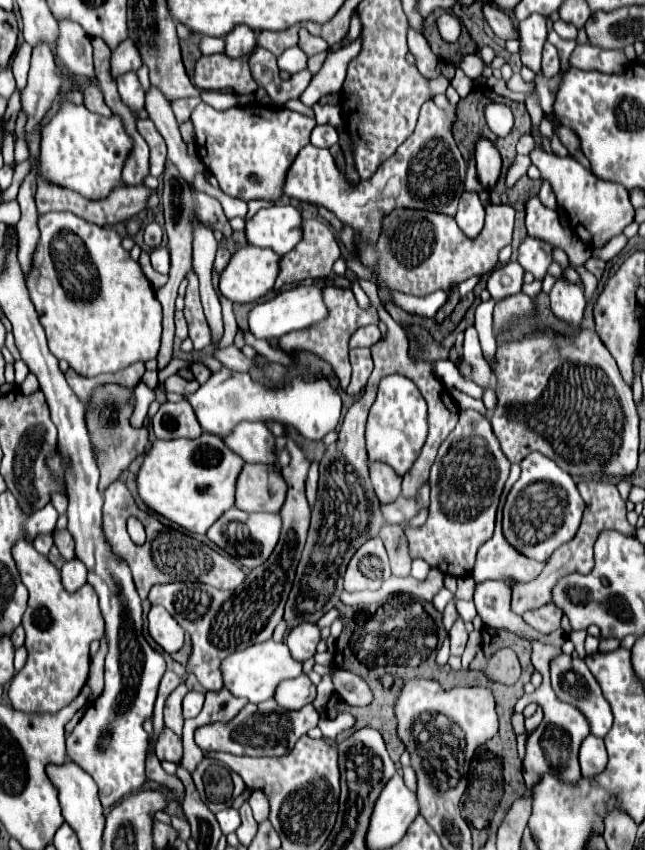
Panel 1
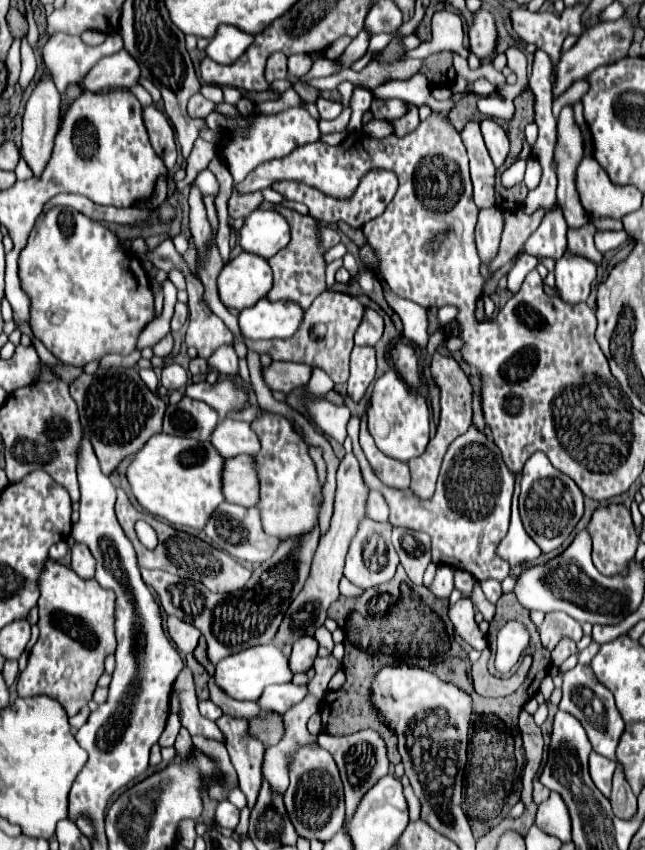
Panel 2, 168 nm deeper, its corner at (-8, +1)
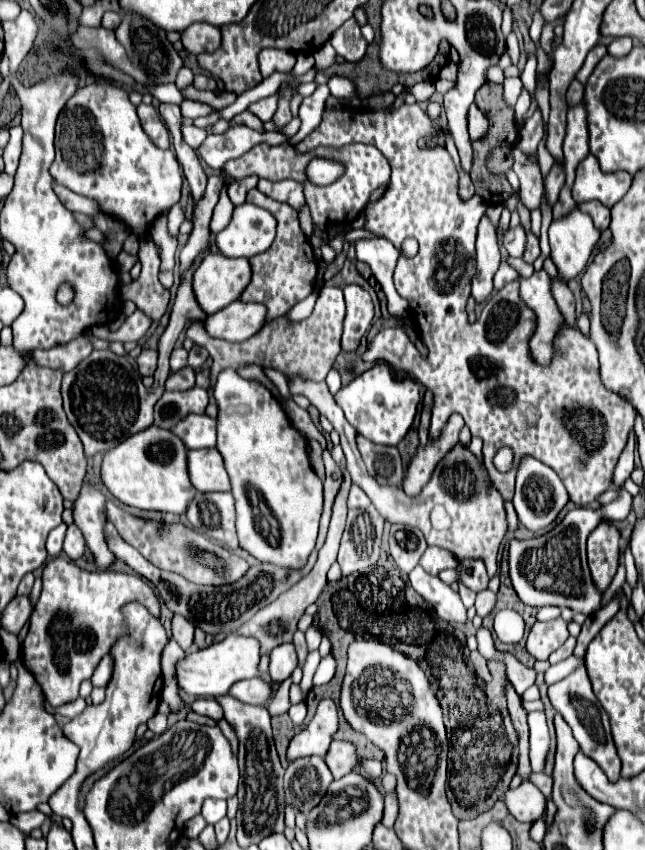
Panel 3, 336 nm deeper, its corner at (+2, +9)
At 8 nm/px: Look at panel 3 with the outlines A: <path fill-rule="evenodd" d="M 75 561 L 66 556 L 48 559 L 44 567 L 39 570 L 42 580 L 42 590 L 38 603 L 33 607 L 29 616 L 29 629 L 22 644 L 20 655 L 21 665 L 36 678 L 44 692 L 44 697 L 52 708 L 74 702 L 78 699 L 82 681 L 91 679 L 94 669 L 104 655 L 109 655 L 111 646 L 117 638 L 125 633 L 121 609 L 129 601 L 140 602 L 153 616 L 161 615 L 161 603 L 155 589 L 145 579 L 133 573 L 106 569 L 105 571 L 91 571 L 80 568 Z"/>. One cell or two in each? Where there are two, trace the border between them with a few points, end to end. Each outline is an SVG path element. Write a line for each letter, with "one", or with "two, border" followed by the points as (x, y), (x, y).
A: one

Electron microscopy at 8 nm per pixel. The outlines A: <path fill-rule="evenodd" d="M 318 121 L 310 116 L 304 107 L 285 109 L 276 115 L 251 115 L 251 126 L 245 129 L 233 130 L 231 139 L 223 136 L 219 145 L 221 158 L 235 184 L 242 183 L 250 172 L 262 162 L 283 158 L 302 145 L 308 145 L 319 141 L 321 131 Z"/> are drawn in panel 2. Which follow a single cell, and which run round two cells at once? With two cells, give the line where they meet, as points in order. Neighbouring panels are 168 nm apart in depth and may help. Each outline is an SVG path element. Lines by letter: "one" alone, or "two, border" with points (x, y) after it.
A: one

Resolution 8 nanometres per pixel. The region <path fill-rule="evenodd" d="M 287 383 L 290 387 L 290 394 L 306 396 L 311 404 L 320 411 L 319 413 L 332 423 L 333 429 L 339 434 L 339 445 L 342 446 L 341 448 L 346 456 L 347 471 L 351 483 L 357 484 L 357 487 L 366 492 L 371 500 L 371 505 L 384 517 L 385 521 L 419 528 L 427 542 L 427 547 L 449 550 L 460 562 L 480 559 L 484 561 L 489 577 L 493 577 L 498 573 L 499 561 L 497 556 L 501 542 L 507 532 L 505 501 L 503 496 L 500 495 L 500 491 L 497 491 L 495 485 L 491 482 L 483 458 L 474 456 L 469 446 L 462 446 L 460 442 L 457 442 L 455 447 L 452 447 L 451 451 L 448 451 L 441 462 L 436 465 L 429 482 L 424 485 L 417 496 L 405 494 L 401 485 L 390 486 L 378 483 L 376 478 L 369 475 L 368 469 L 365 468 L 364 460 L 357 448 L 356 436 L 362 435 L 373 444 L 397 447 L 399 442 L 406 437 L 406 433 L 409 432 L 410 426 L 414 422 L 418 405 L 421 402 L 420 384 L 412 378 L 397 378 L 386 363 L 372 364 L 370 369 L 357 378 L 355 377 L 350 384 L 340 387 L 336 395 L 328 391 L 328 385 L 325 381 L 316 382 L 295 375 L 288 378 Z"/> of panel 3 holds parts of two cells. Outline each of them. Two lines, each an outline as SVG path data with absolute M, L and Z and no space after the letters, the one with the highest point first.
M375 363L363 374L355 377L350 384L340 387L339 392L335 395L335 401L344 411L346 420L356 429L357 435L362 435L366 439L384 446L395 446L406 437L410 426L414 422L414 417L421 402L420 384L416 383L412 378L397 378L390 366L386 363Z
M295 375L287 380L292 395L303 395L308 398L319 413L328 418L340 438L340 446L346 456L347 471L351 483L362 488L371 505L384 517L385 521L410 525L419 528L427 542L427 547L437 547L452 552L458 561L480 559L484 561L489 577L498 573L498 552L507 532L504 499L491 482L483 458L478 458L470 451L469 446L457 442L455 447L436 465L429 482L424 485L417 496L408 496L403 487L382 485L369 475L368 469L357 448L357 431L349 424L344 411L335 401L335 395L328 391L325 381L305 379Z

